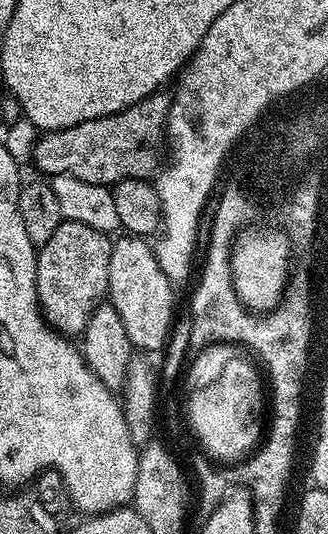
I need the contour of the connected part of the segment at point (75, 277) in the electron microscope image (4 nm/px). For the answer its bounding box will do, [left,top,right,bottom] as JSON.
[38,219,114,337]

